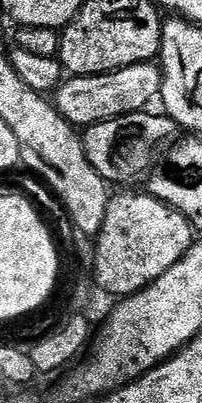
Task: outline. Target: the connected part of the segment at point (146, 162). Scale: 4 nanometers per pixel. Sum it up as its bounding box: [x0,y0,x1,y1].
[83,110,178,186]

